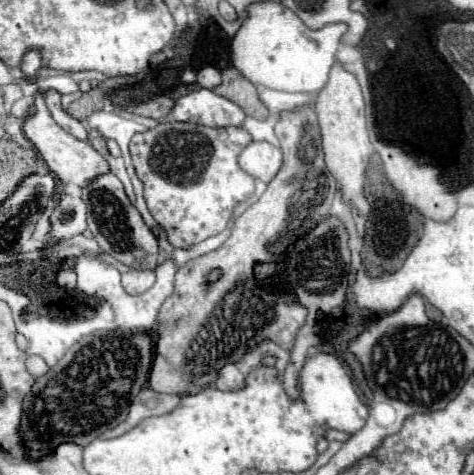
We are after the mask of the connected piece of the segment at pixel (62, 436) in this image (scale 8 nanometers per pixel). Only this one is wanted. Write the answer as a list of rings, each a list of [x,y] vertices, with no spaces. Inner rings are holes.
[[[98,331],[80,339],[44,377],[36,379],[24,399],[22,437],[32,459],[44,457],[56,445],[74,441],[88,445],[106,429],[116,427],[128,415],[134,395],[148,381],[152,365],[152,339],[148,333]]]

